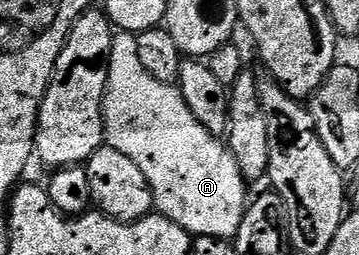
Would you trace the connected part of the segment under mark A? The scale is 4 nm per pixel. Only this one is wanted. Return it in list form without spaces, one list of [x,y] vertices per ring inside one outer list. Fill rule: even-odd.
[[[119,32],[112,43],[104,120],[105,144],[120,151],[120,155],[128,155],[128,159],[132,159],[132,163],[136,163],[136,167],[144,171],[144,179],[148,179],[150,189],[154,193],[154,209],[161,216],[167,217],[195,238],[233,239],[238,236],[238,228],[244,219],[248,204],[248,182],[242,177],[229,144],[221,136],[210,133],[196,119],[196,115],[188,111],[188,103],[184,103],[184,95],[177,84],[165,85],[148,75],[144,63],[140,63],[138,39],[133,33]]]

